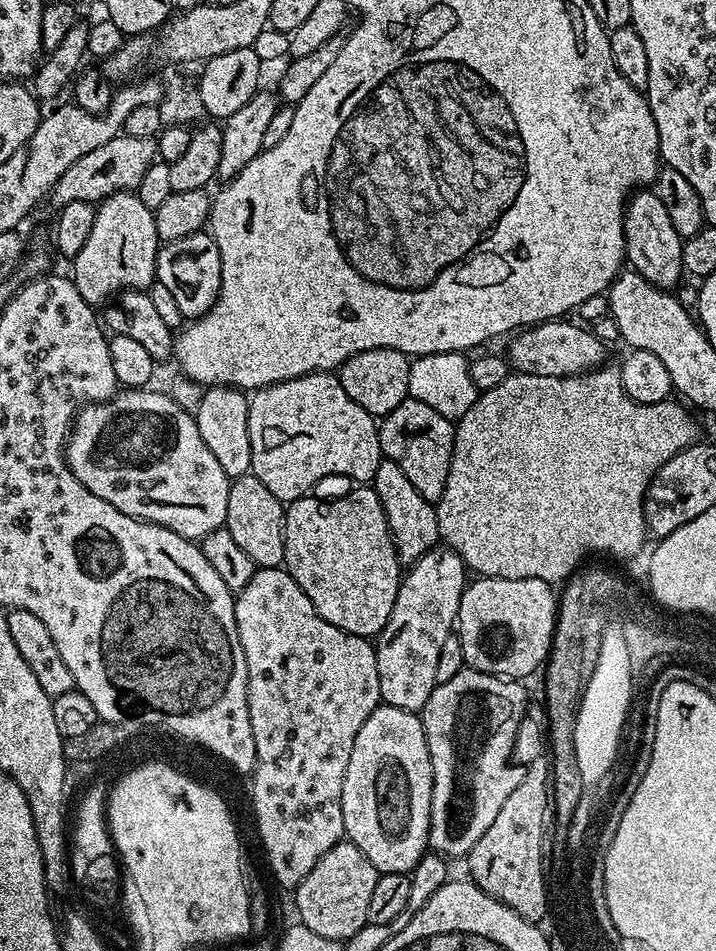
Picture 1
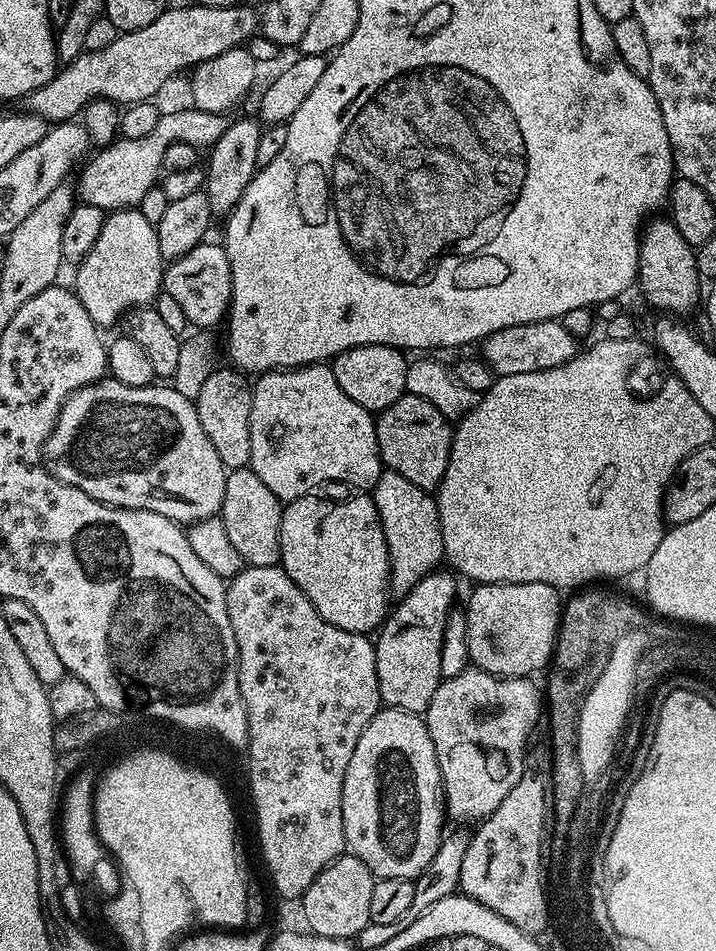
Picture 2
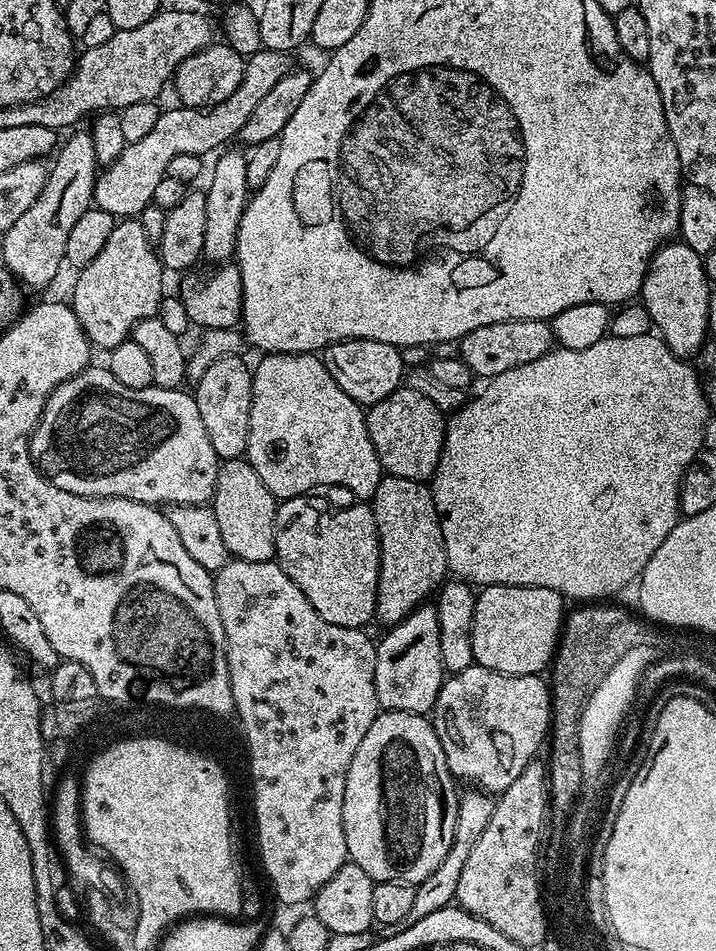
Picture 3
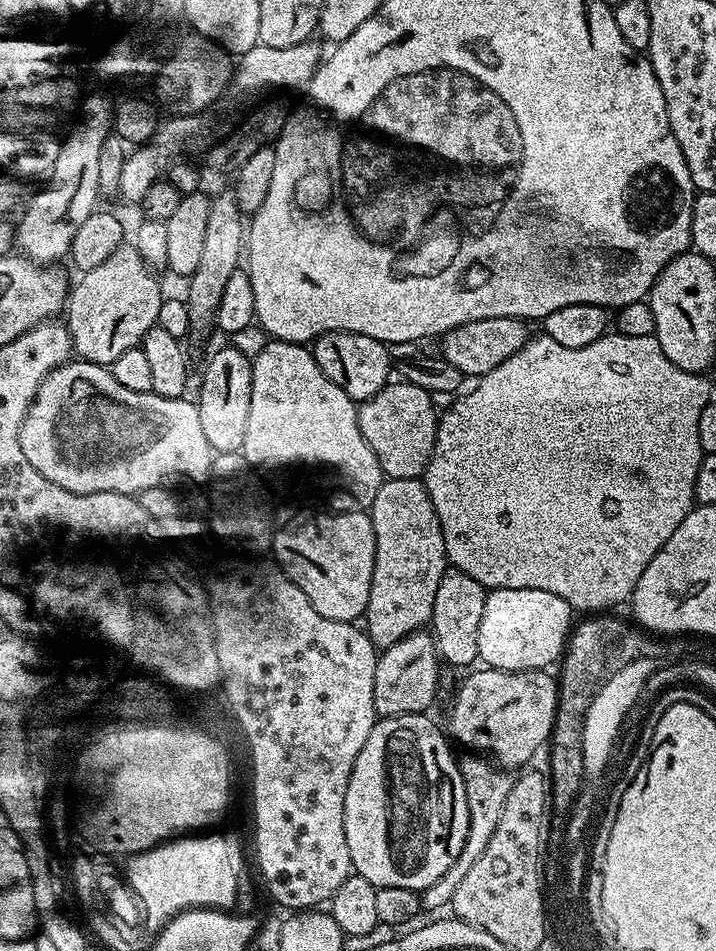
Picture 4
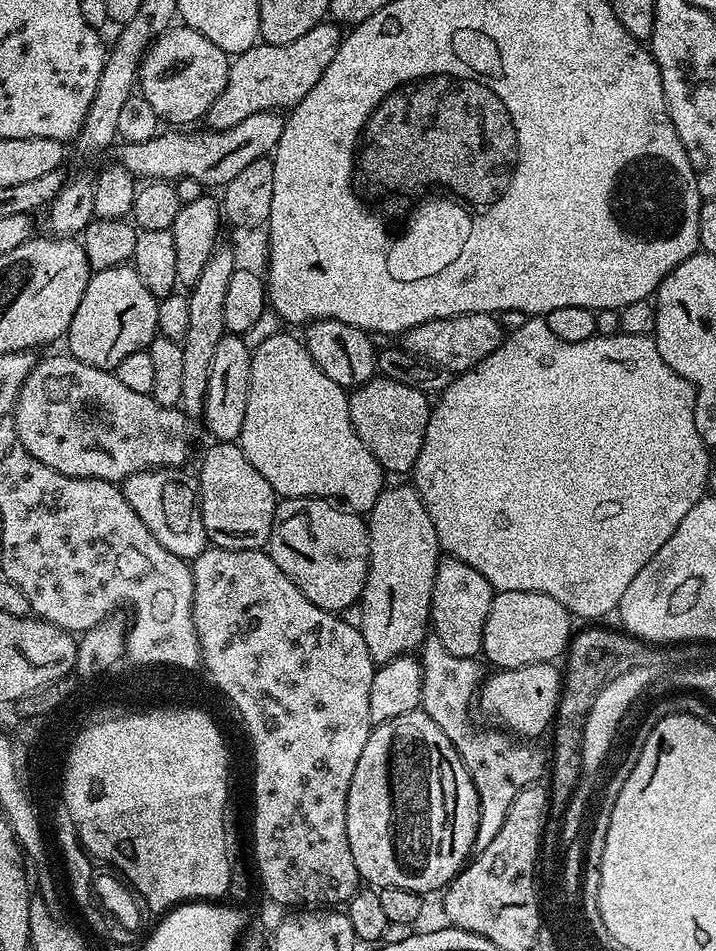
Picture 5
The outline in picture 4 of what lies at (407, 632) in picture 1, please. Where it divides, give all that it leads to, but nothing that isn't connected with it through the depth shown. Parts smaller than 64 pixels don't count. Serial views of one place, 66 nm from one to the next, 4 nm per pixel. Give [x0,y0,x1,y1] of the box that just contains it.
[374,631,442,717]

